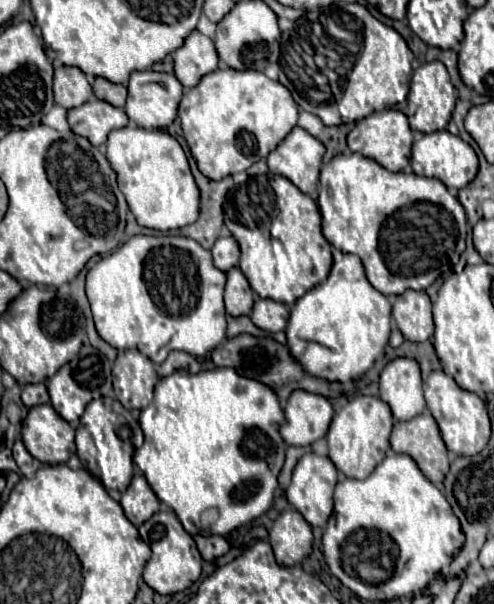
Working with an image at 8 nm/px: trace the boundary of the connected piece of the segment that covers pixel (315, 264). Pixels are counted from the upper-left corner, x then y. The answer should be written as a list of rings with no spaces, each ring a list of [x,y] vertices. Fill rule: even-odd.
[[[273,174],[273,178],[269,178],[267,186],[273,188],[273,190],[269,190],[269,198],[265,198],[267,202],[273,202],[273,220],[265,222],[265,226],[241,226],[241,222],[229,220],[227,228],[229,228],[229,232],[233,234],[233,238],[237,240],[239,248],[241,248],[239,268],[245,274],[245,278],[249,280],[251,288],[261,298],[271,298],[275,302],[291,306],[307,290],[321,284],[329,276],[331,246],[329,246],[329,242],[325,240],[325,236],[321,232],[319,208],[307,194],[303,194],[291,180],[287,180],[285,176],[279,176],[279,174]]]

